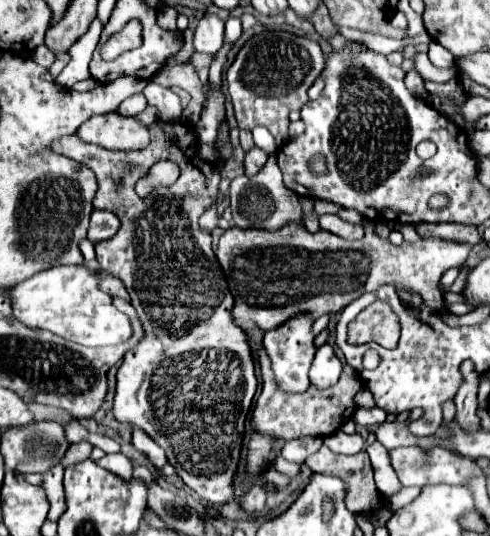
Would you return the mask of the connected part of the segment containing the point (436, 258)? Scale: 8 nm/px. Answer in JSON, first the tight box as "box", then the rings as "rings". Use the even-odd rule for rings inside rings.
{"box":[216,223,472,331],"rings":[[[374,223],[364,229],[364,239],[360,241],[348,241],[322,229],[310,233],[304,225],[284,225],[284,229],[278,229],[276,233],[264,233],[264,229],[230,227],[220,237],[216,257],[224,269],[228,287],[236,301],[232,315],[236,319],[250,319],[262,331],[270,331],[280,327],[284,321],[288,321],[288,317],[294,317],[296,313],[312,313],[314,321],[326,313],[338,313],[344,305],[364,295],[366,291],[376,291],[380,285],[394,285],[396,291],[418,293],[422,297],[422,305],[440,313],[444,309],[444,303],[442,291],[438,289],[438,281],[446,269],[460,267],[470,255],[470,251],[472,247],[468,243],[452,243],[438,239],[422,239],[418,243],[404,241],[400,247],[396,247],[388,239],[382,239],[374,233]]]}

